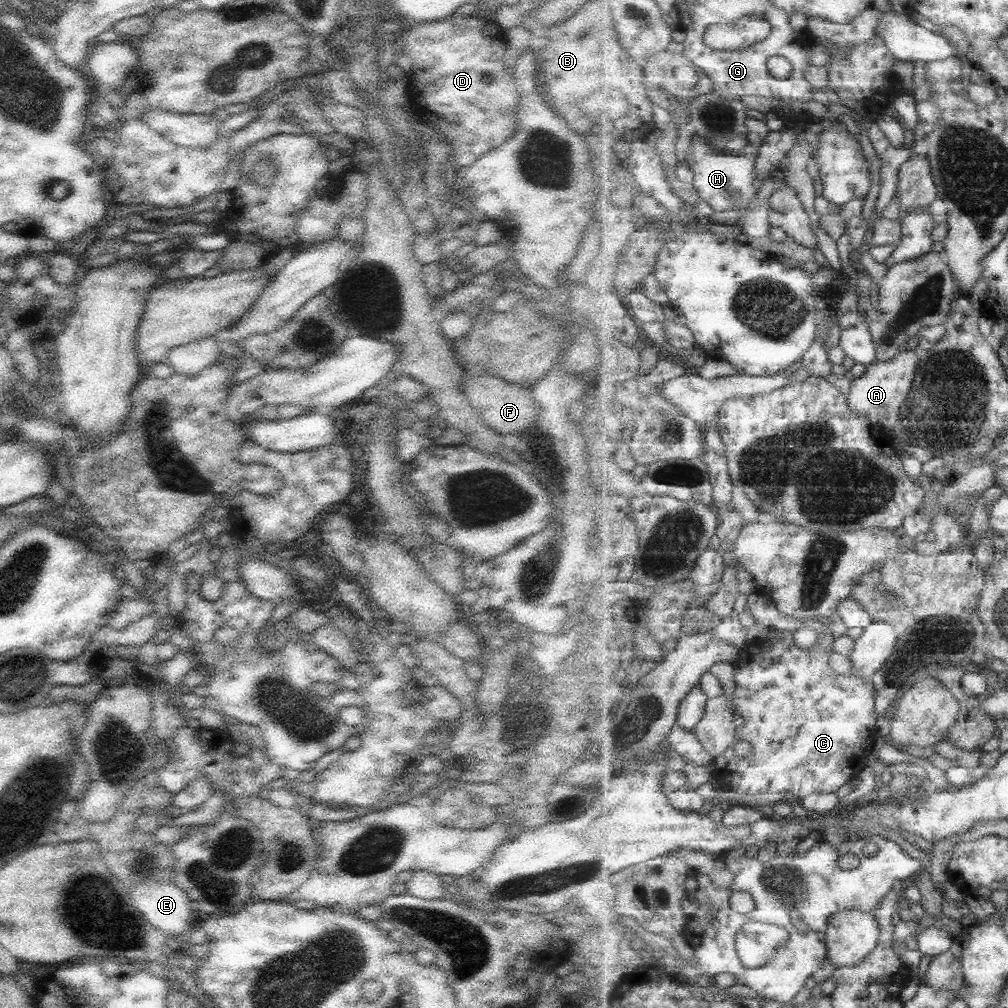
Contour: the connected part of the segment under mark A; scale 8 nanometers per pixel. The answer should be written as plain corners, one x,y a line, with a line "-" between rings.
901,351
895,358
885,362
875,362
865,368
865,372
853,380
848,396
851,410
865,414
874,423
882,424
895,438
908,445
915,445
915,438
907,433
906,422
901,419
901,407
908,401
917,372
919,355
915,351

